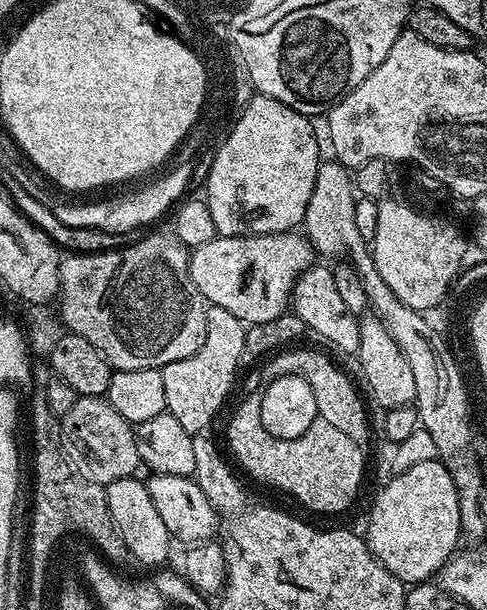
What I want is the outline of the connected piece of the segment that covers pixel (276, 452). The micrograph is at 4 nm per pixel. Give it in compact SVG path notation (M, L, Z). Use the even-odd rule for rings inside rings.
M356 385L312 387L320 417L300 437L281 439L264 429L264 421L260 421L262 391L256 389L231 413L226 423L226 443L232 459L234 454L233 462L238 462L256 482L299 499L310 511L334 515L352 506L362 487L362 470L366 467L357 441L350 436L360 434L366 427L366 407L358 392Z

